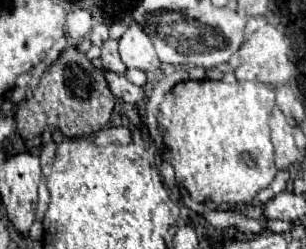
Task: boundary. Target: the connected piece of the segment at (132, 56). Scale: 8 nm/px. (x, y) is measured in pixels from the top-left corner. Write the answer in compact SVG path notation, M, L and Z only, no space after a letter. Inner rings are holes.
M137 23L131 25L123 33L123 37L119 41L119 55L127 67L135 67L145 73L159 69L159 57L155 53L153 41Z

